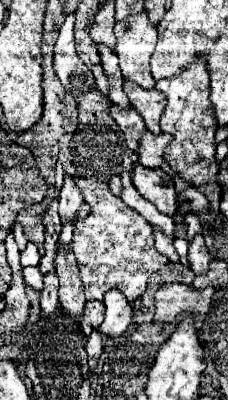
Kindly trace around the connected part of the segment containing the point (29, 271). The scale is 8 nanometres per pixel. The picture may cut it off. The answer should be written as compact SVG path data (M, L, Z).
M24 268L24 280L26 280L26 284L30 284L36 292L42 290L42 278L44 278L44 274L42 274L38 268Z

